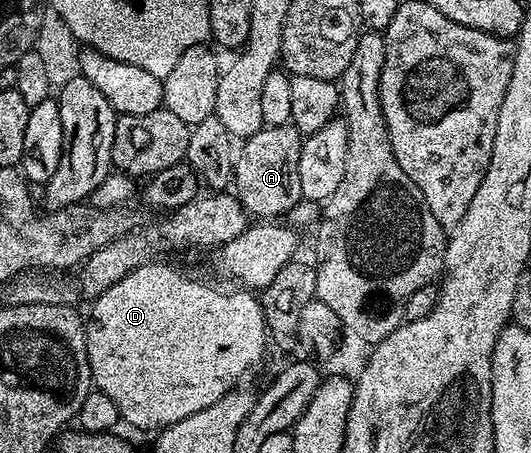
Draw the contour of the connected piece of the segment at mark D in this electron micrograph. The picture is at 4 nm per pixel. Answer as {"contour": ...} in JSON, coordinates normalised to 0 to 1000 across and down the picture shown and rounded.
{"contour":[[[298,578],[267,581],[258,594],[217,623],[190,653],[173,664],[168,698],[160,706],[160,770],[164,773],[164,799],[175,828],[175,845],[181,863],[202,870],[217,896],[224,896],[224,914],[230,929],[250,945],[320,945],[330,932],[345,932],[360,914],[412,887],[429,865],[441,863],[456,845],[454,839],[492,795],[499,777],[499,751],[503,759],[503,726],[499,722],[499,695],[492,682],[490,660],[469,640],[439,640],[446,645],[414,645],[379,618],[369,618],[356,600],[331,592],[326,583],[296,583]]]}

